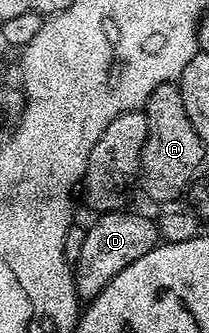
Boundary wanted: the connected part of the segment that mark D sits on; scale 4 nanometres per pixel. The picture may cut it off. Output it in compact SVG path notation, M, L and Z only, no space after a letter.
M118 212L102 213L92 224L89 224L85 234L85 242L81 245L81 254L73 261L75 274L75 293L80 301L90 302L129 262L137 262L141 254L149 254L161 242L159 225L154 219L142 216L139 212Z

